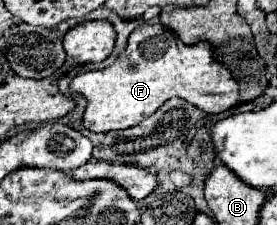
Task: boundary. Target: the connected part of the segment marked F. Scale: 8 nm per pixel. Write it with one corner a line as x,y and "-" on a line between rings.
160,23
142,25
142,27
134,29
132,35
128,37
126,49
118,55
118,59
110,67
76,75
70,83
70,89
74,93
80,93
86,97
88,105
86,105
82,123
88,131
94,131
94,133
106,133
112,129
134,127
140,121
144,121
148,115
152,115
164,101
168,101
172,97
182,97
188,103
196,105
198,109
204,109
206,113
222,113
222,111
238,105
238,83
234,81
234,77
230,75
230,71
224,65
214,61
214,57
210,53
210,43
200,41
196,45
186,45
168,27
164,27

